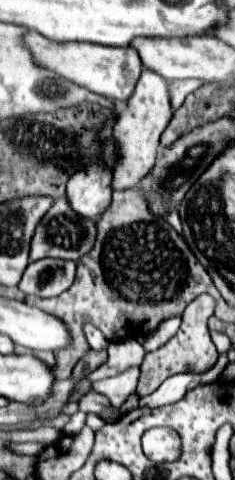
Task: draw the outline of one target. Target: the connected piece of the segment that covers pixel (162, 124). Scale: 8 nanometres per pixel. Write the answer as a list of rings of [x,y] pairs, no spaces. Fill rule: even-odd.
[[[144,68],[134,94],[126,102],[126,108],[118,114],[114,126],[114,138],[120,150],[120,160],[114,166],[114,180],[112,180],[114,190],[126,190],[138,186],[138,182],[154,168],[160,134],[168,126],[170,118],[172,118],[172,104],[168,96],[168,82],[162,80],[160,74],[154,74],[152,70]]]

